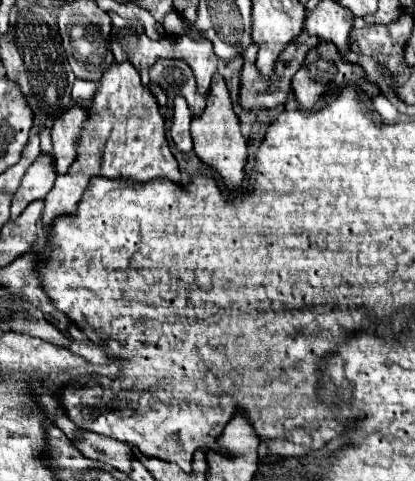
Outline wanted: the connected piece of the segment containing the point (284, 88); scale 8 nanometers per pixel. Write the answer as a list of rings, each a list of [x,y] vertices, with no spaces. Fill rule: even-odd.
[[[255,43],[249,45],[249,49],[243,51],[245,63],[243,63],[243,71],[241,71],[241,91],[239,91],[241,105],[245,109],[273,109],[277,105],[283,105],[285,99],[287,99],[287,95],[289,95],[289,89],[291,89],[291,79],[299,71],[307,49],[309,49],[307,45],[289,45],[289,49],[277,59],[273,75],[271,77],[261,77],[261,73],[255,67],[255,61],[257,61],[257,45]]]

